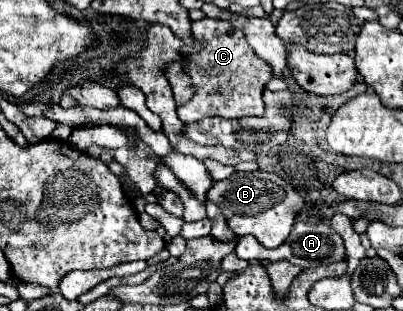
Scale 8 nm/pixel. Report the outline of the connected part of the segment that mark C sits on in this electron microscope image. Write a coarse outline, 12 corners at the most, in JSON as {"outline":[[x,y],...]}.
{"outline":[[203,17],[183,123],[263,115],[273,69],[229,21]]}

